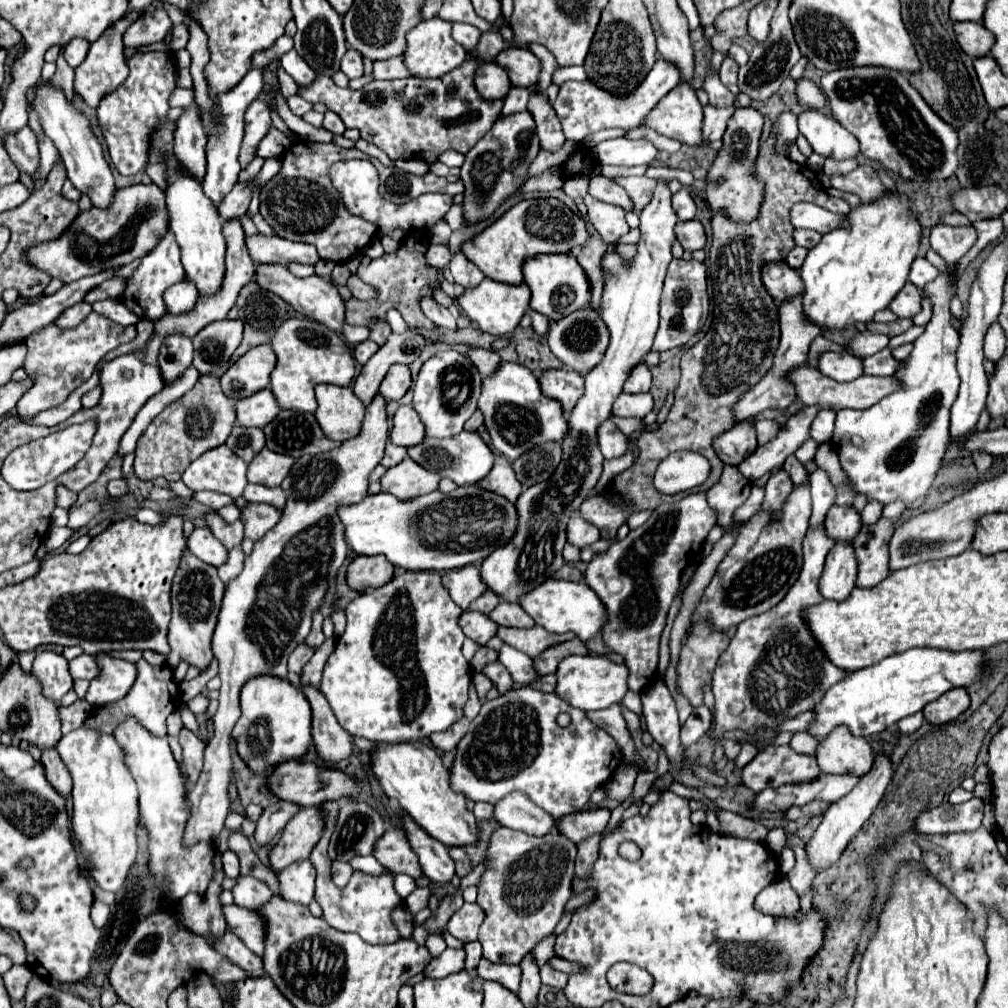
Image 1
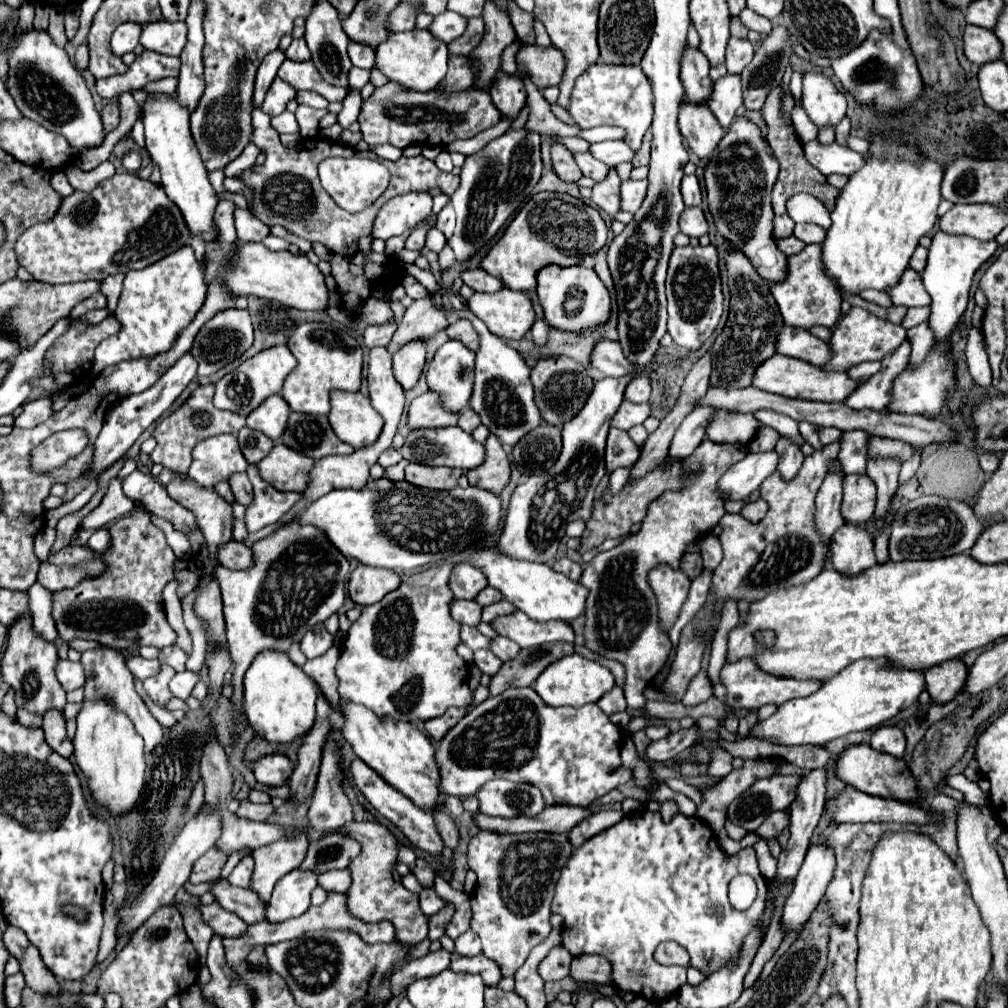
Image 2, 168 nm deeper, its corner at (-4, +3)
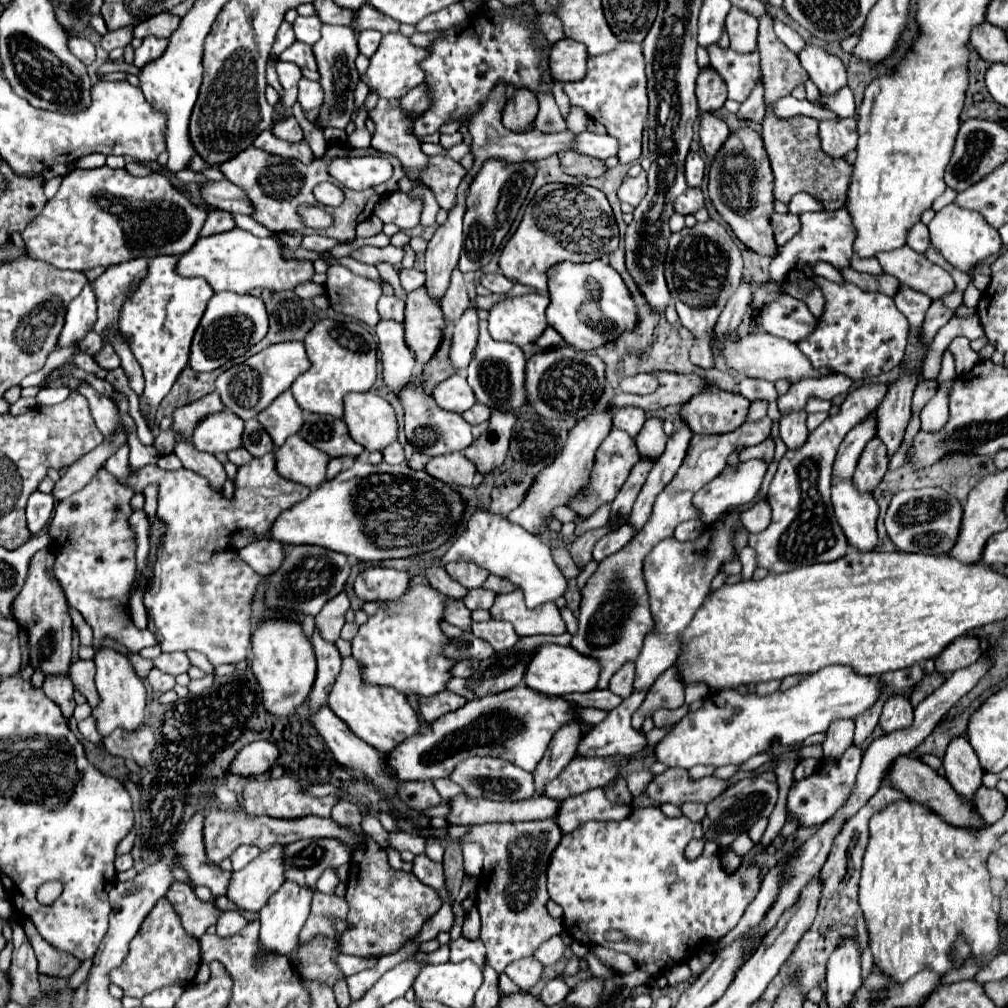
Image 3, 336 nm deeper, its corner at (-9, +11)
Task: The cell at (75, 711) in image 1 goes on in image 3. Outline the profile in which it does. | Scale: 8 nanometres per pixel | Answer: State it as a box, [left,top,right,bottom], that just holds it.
[77,717,101,743]

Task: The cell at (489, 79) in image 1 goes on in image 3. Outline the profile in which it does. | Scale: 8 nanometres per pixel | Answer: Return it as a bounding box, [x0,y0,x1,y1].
[503,89,537,131]

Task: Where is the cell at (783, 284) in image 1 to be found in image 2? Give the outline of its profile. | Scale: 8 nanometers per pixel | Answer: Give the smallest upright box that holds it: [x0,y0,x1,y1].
[704,117,788,283]

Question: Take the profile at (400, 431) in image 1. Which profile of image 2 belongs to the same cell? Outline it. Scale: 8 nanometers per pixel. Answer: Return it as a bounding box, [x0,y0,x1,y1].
[408,391,460,427]

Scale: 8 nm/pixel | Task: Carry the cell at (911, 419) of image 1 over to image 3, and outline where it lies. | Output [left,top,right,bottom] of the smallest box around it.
[929,205,1001,275]

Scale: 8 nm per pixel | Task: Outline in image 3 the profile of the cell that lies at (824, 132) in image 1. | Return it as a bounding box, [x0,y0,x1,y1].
[799,45,847,97]

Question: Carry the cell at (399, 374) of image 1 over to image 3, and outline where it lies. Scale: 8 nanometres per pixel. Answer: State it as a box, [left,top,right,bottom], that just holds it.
[405,287,445,363]

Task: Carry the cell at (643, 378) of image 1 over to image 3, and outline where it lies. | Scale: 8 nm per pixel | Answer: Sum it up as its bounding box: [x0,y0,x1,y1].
[621,373,657,395]

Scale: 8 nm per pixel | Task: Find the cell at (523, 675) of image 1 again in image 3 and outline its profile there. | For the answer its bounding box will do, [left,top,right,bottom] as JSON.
[473,619,519,651]

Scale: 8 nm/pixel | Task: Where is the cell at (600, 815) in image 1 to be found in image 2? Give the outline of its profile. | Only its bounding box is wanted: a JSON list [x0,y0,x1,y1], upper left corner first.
[474,805,588,833]

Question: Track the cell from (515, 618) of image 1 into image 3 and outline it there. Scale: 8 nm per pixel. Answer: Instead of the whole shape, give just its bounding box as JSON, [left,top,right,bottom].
[463,589,497,611]

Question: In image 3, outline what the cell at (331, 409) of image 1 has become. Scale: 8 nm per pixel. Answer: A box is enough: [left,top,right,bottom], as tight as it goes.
[343,391,397,451]

